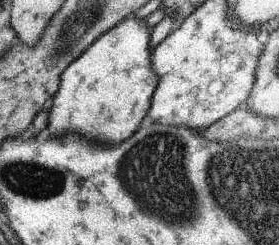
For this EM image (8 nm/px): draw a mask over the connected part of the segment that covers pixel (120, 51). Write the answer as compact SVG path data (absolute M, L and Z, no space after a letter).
M126 17L74 59L62 71L58 91L52 97L48 131L52 135L76 131L78 135L98 139L100 143L120 143L130 137L150 109L158 85L158 77L152 71L150 33L152 27L146 27L146 17Z

